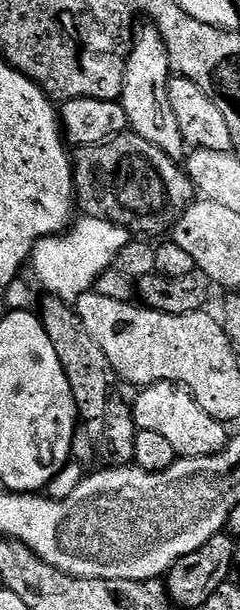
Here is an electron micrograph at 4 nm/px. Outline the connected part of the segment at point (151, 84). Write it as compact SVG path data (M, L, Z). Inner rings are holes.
M146 27L150 28L137 29L120 99L128 114L129 131L144 138L144 142L152 142L152 146L160 146L160 150L164 150L164 154L168 154L173 160L181 161L187 155L188 145L180 134L180 125L176 123L172 98L168 98L168 86L172 79L170 54L157 27Z

